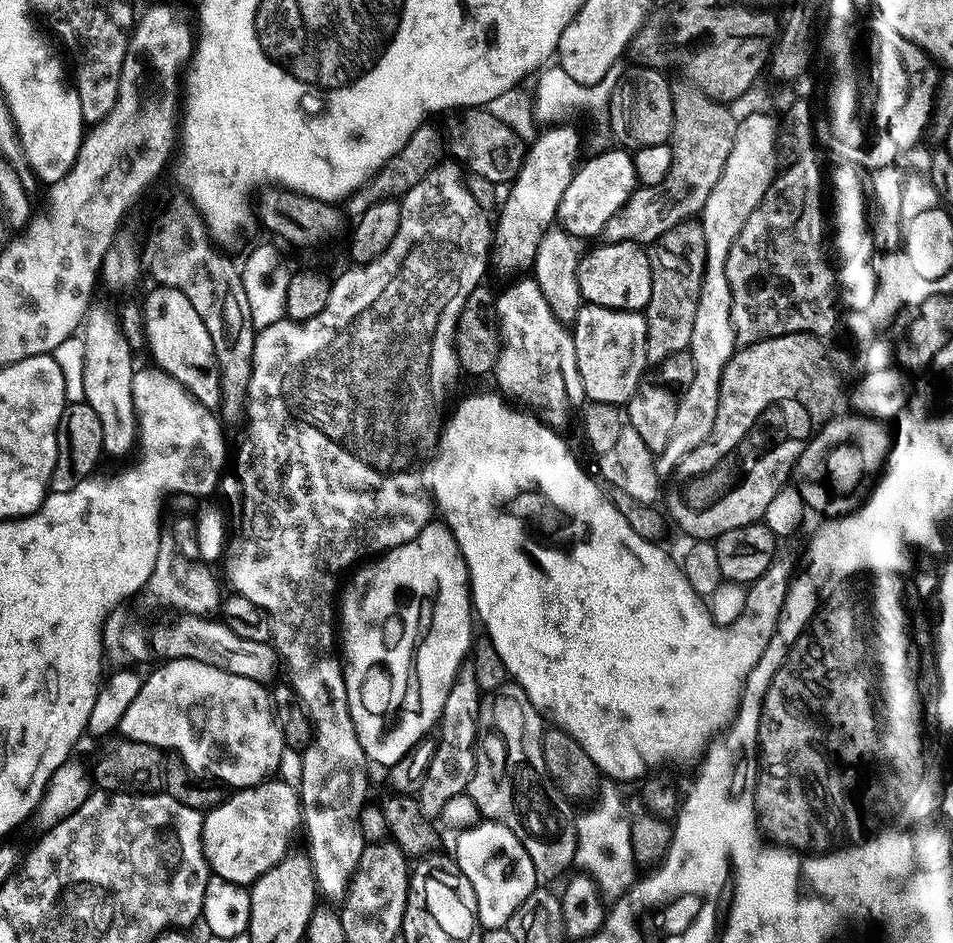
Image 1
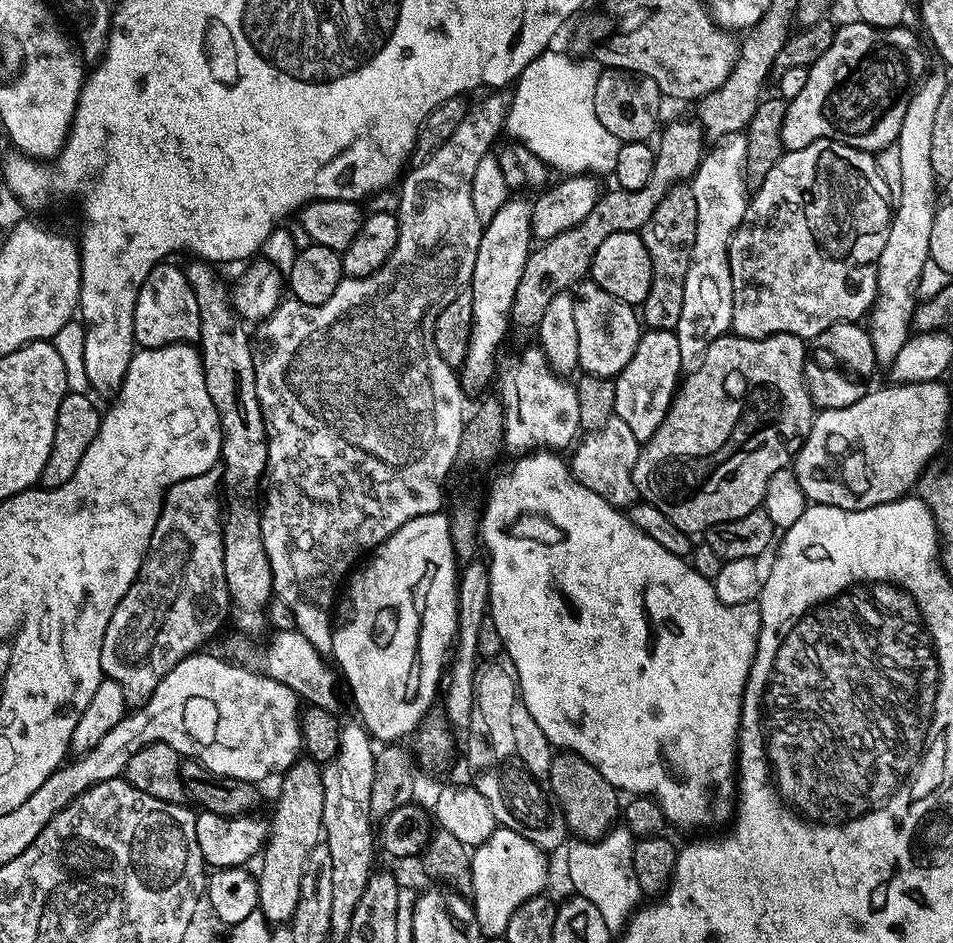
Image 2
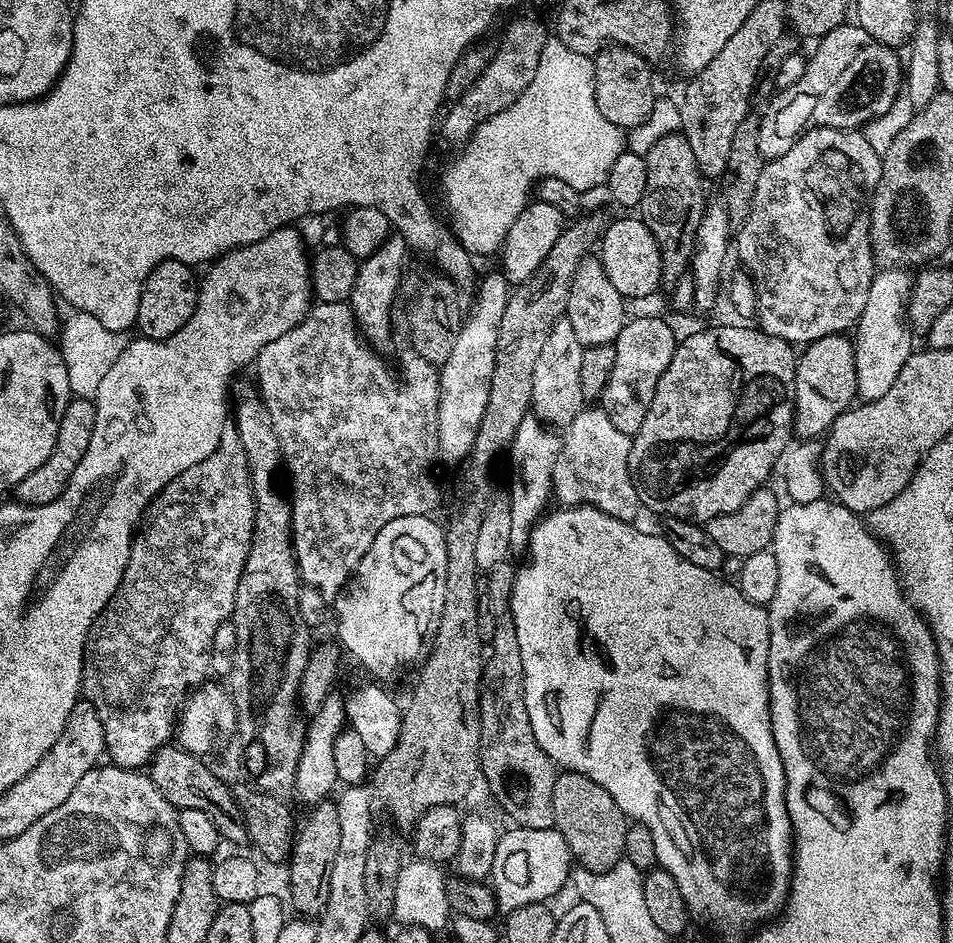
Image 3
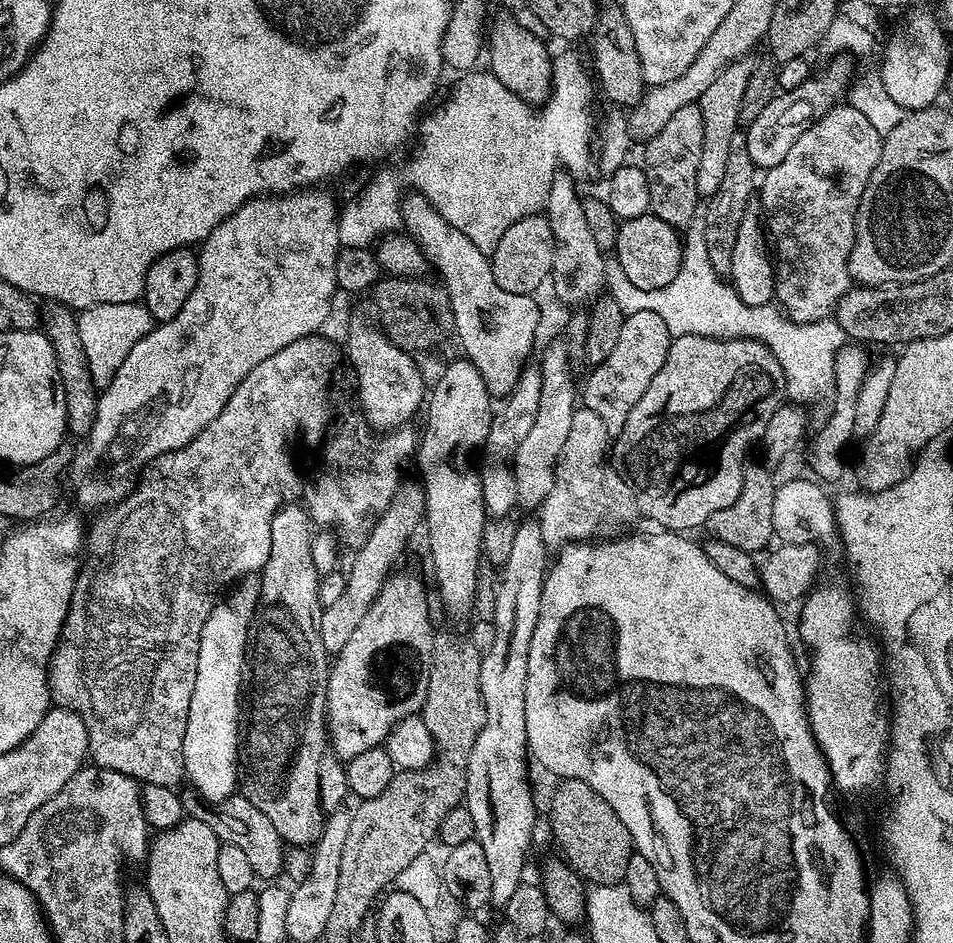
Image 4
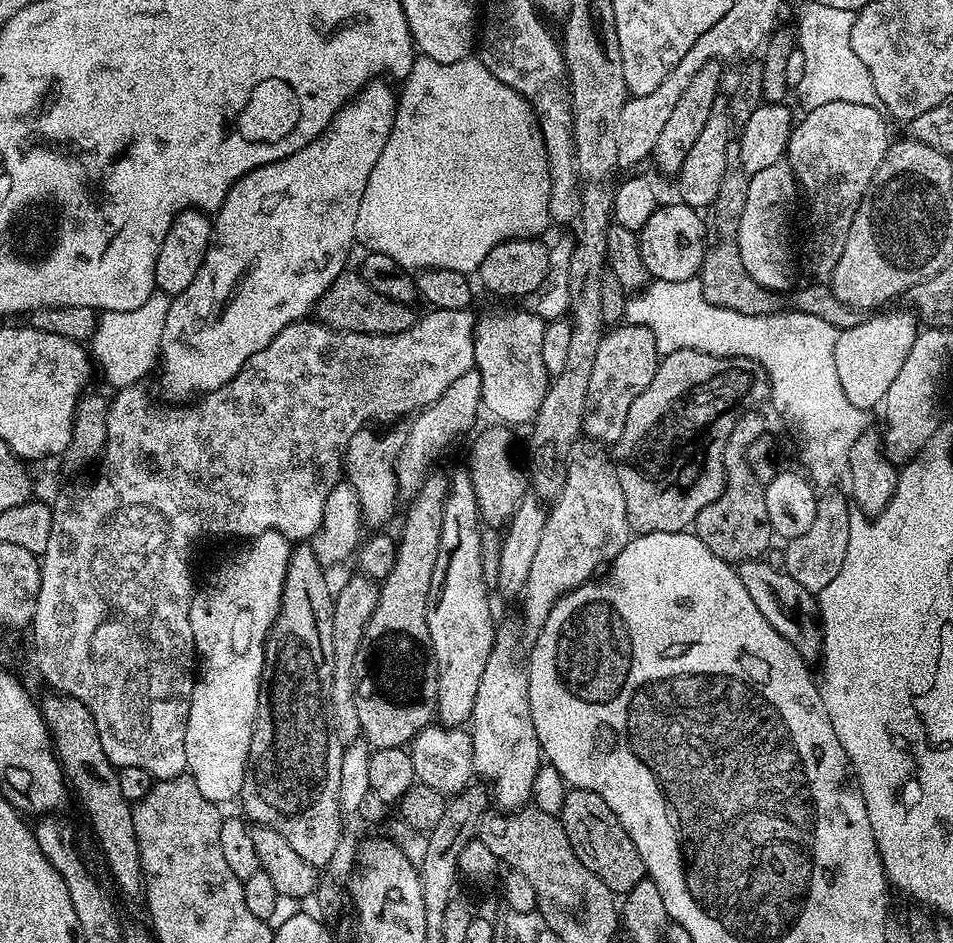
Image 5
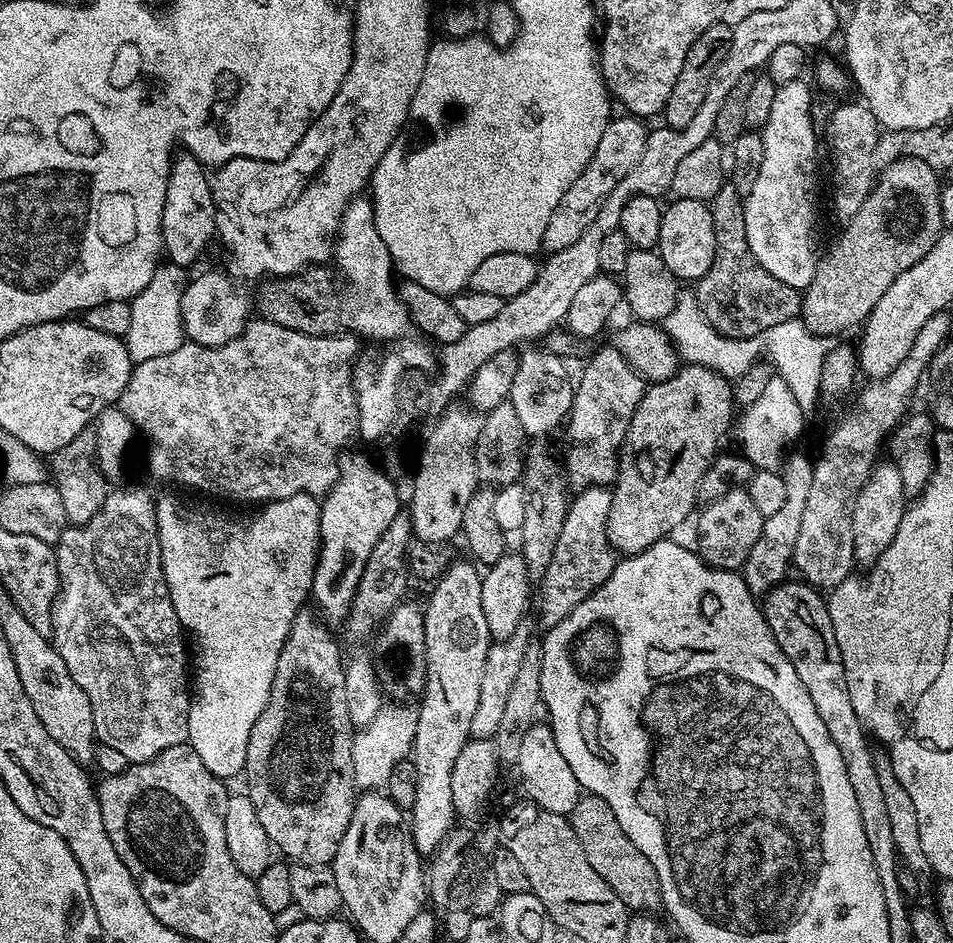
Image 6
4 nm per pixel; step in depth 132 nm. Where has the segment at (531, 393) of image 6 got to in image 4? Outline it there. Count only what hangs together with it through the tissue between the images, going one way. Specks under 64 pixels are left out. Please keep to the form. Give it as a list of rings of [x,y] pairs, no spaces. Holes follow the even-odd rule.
[[[419,194],[405,199],[402,204],[402,224],[407,235],[415,240],[416,245],[423,250],[433,269],[440,271],[439,279],[442,286],[448,292],[450,306],[454,310],[455,339],[460,339],[464,347],[463,355],[467,357],[482,376],[482,382],[486,382],[488,391],[493,397],[504,398],[511,392],[512,388],[520,378],[520,372],[526,366],[528,355],[532,352],[532,343],[536,340],[536,331],[540,328],[540,308],[532,301],[531,295],[510,294],[494,282],[494,270],[489,253],[478,250],[462,230],[450,226],[427,199]]]

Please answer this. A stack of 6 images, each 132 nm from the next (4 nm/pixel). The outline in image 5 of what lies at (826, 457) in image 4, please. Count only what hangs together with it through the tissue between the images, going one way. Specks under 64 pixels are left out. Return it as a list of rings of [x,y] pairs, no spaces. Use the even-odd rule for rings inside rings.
[[[894,310],[887,315],[887,312],[880,312],[871,315],[874,317],[870,319],[861,320],[858,326],[839,331],[834,349],[838,380],[842,383],[846,398],[858,409],[868,412],[883,403],[886,391],[890,390],[906,360],[918,331],[917,317],[908,312]]]

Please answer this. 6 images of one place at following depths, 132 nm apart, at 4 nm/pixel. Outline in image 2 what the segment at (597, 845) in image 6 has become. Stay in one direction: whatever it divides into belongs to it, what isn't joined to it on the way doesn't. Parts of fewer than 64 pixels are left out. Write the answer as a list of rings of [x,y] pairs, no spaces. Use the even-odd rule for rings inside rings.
[[[560,750],[553,755],[549,785],[556,803],[564,813],[567,831],[573,837],[576,835],[577,841],[601,840],[617,823],[617,789],[613,788],[610,782],[606,782],[606,778],[602,778],[602,774],[594,765],[578,754]]]

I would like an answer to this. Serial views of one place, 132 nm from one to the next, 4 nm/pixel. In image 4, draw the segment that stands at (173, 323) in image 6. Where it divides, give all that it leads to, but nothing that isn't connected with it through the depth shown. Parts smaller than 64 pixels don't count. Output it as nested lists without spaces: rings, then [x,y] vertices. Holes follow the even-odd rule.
[[[140,302],[89,305],[79,313],[77,319],[91,375],[96,386],[102,390],[111,383],[116,369],[126,360],[126,355],[146,334],[152,332],[156,325],[148,308]]]

